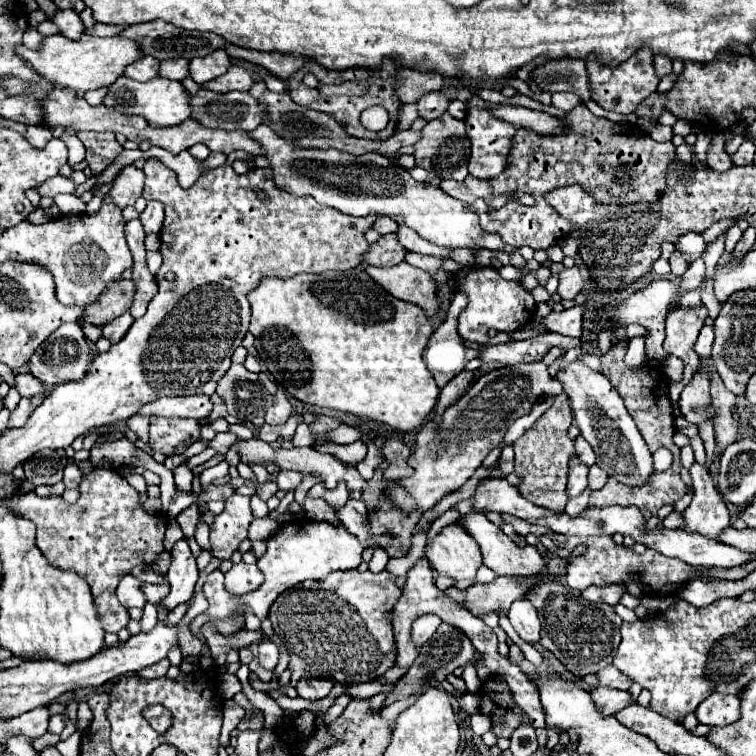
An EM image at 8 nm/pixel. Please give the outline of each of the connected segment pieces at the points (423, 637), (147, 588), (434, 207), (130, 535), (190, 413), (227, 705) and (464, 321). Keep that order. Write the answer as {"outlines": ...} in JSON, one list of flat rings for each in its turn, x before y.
{"outlines":[[[432,613,418,617,418,619,414,621,414,625,412,625,412,641,416,643,416,647,424,645,424,643,436,633,436,629,438,629,440,623,442,623,440,617,436,617,436,615,432,615]],[[164,581,164,583,160,583,160,585,144,583,142,591,144,591,144,595,146,595,146,599,148,599,150,603,158,603,158,601,162,601,162,599,170,593,170,583,168,583,168,581]],[[268,125,256,127,254,131,250,131,250,137,264,145,266,159,272,163,276,185,280,185,282,189,288,189,290,193,310,195,320,205,334,207,334,209,354,215,354,217,366,217,368,213,378,213,378,215,388,215,388,217,402,215,404,223,410,229,414,229,422,239,426,239,434,245,440,245,440,247,450,247,450,249,468,247,468,249,504,251,504,241,500,239,500,235,484,231,478,223,478,215,474,211,470,211,464,201,456,201,454,197,448,197,448,193,444,193,440,187,414,181,406,169,396,169,396,165,390,159,380,157,378,153,364,153,364,155,356,157,356,155,344,153,338,149,304,149,304,147,284,141,282,137,276,137,276,133]],[[94,469,92,473,83,476,79,490,82,490,82,493,76,503,66,503,58,495,40,497,34,491,30,491,26,495,8,499,8,505,18,515,36,523,36,531,38,531,36,545,42,549,44,557,54,567,74,569,74,571,78,571,78,575,82,579,88,581,102,629,106,633,118,633,120,629,124,629,128,625,130,617,128,617,128,611,116,599,116,587,118,587,120,579,132,571,132,567,142,565,142,563,150,565,160,557,160,553,164,553,166,521,162,521,158,515,148,515,144,511,142,503,138,503,138,491,132,485,128,485,128,481,114,469]],[[190,395,190,397,162,397,152,405,144,405,138,411,140,415,162,415,162,417,192,417,206,419,212,413,212,401,208,395]],[[224,701,222,711,224,711,224,725,220,733,220,745,226,749,230,745,230,733,236,729,236,725,246,715,246,711,240,705,236,705,234,701]],[[464,267,458,271,458,289,468,293,468,307,458,317,458,333,464,337,464,341,476,341,478,345,484,345,488,341,488,329,498,329,504,333,512,333,528,321,532,321,536,313,536,303,532,295,518,283,518,281,506,281,500,277,500,273,492,267]]]}

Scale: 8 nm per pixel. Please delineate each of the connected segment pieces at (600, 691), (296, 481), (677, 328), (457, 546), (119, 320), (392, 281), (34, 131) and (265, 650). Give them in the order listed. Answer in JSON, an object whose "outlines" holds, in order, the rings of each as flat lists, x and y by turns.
{"outlines":[[[594,687,590,689,592,703,604,717,612,717,618,711,622,711,626,705,630,705,630,693,628,691,618,691,610,687]],[[280,469,278,475,268,475,268,481,276,481,278,489,284,489,284,491,292,491,300,485,302,481,302,473,296,473,296,471,288,471,288,469]],[[706,307,674,309,666,317,664,349,670,355,680,357,684,361,684,379,680,383,670,383,670,389,668,389,668,393,670,393,668,397,672,403,678,403,678,397,680,397,684,385,688,385,688,379,692,379,692,375,698,369,700,361,694,351,694,343,698,339,698,333,700,333,706,317,708,317]],[[460,523,442,527,442,531,434,539,426,541,424,553,430,565,440,575,450,575,458,581,472,581,478,567,482,565,482,553,478,543]],[[124,313,124,315,116,317,114,321,110,321,108,325,104,325,102,333,110,343,118,343,126,335,126,331,130,329,132,323,134,323,134,317,130,313]],[[400,263,396,267,384,267,384,269,366,267,366,271,390,295,422,307,426,317,434,317,440,311,436,283,426,271,412,267,408,263]],[[26,127,26,131,24,131,24,139,30,143,30,145,34,145,34,147,44,147,50,139,52,139,52,131,48,129,48,127]],[[262,639,258,645,258,661,266,671,274,671,278,663,278,647,270,639]]]}

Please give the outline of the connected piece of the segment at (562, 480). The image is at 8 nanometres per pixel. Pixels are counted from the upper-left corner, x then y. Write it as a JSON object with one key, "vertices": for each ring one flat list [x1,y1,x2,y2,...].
{"vertices":[[566,393,554,397,554,405,520,437,514,441,516,451,516,473,522,483,518,487,520,495,528,501,552,509,554,513,562,513,568,501,566,481,568,481,568,461,574,455,574,443,568,437,568,427,572,425,572,409]]}

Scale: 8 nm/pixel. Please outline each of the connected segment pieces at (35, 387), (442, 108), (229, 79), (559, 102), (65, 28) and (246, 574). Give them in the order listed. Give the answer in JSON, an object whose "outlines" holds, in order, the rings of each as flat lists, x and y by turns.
{"outlines":[[[30,373,16,375,16,389,22,397,34,397,46,391,46,387,40,381,36,381,36,377,32,377]],[[436,91,436,93,428,93,418,101,418,111,420,117,424,117,426,121,430,119,438,119,440,115,446,113,450,103,450,97,444,91]],[[232,65,228,69,228,73,224,73,222,77,216,77,208,83,204,83,204,89,210,89,214,93,228,93,228,91,248,91,254,85,252,75,238,65]],[[570,92,552,93,551,98,551,104,563,111,570,111,581,102,576,94,574,98,574,95]],[[72,9,56,11,56,15,52,17,52,23,56,23,60,27,62,35,72,39,72,41,78,41,82,37,82,33,84,33,84,23,78,17,78,13,72,11]],[[236,563,236,565,226,573,224,587,226,587,226,591,230,591,230,593,234,593,234,595,244,595,244,593,256,591,262,583,264,583,264,575,260,573,260,569,258,569,256,565]]]}

